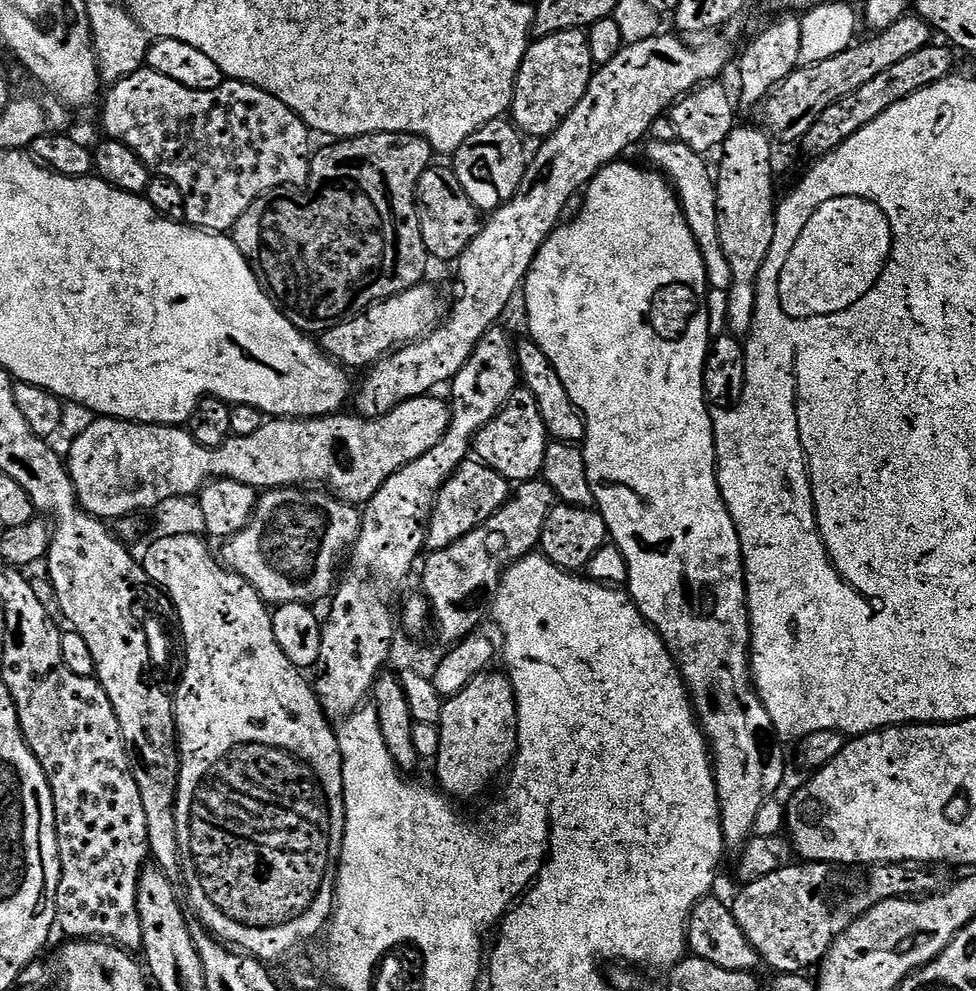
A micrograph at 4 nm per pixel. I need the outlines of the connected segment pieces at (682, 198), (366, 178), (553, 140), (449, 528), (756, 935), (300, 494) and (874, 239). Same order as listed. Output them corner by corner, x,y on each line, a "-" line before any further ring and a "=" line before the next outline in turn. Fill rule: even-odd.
675,138
669,140
647,141
647,163
656,169
672,185
673,191
679,198
680,208
683,210
687,225
698,242
699,252
702,254
703,265
706,266
708,287
711,291
727,293
732,286
733,274
730,264
722,252
721,240
717,230
717,196
713,173
707,168
705,157
=
375,132
369,136
353,136
351,138
340,138
332,144
329,148
324,148
315,153
312,157
312,165
308,171
308,183
303,185
302,191
299,187
289,186
286,188
278,188
275,192
267,192
262,194
255,202
250,206
250,210
246,210
246,214
242,214
242,218
238,218
235,228
232,229
230,235
232,241
238,246
238,250
246,258
246,262
252,268
252,273
255,274
260,279
260,284
264,287
264,291
267,292
268,296
272,301
276,303
276,309
281,312
281,314
286,317
286,319
295,327
300,329
301,332
305,334
319,334
324,332
328,328
333,328
338,326
342,322
346,322
350,318
354,318
359,312
364,312
372,304
376,304
379,300
385,300
391,296
397,296
400,292
405,292
410,290
415,284
421,283
425,279
424,271
427,270
428,264
430,265
430,257
426,246
422,242
422,230
420,229
420,214
416,210
416,187
418,182
422,178
422,174
425,170
433,163
434,153
432,147
425,142
420,136
412,136
409,132
=
657,34
646,38
646,42
634,42
625,44
610,62
599,65
593,71
592,80
588,84
586,94
582,94
582,102
570,110
567,118
543,141
544,144
536,152
536,157
527,161
524,169
524,177
520,183
520,191
515,198
507,200
501,208
496,209
483,221
478,235
470,246
462,253
458,261
456,276
460,281
456,284
456,301
450,304
450,311
445,315
440,327
432,331
429,336
423,336
421,340
415,340
413,344
405,344
397,348
395,352
383,356
377,364
363,373
364,381
360,389
355,389
355,411
361,416
375,418
385,416
390,410
394,410
402,402
406,402
415,396
427,396
439,384
447,385
466,366
470,354
478,346
482,334
486,334
497,323
496,320
508,308
512,295
521,291
524,277
536,257
536,251
540,249
542,242
561,223
560,215
568,204
572,195
579,193
581,189
592,181
594,174
607,164
619,161
620,156
631,144
636,144
645,139
647,132
651,130
652,123
660,115
667,113
672,105
692,91
693,88
717,79
716,76
728,64
728,48
724,44
704,44
701,48
691,48
679,40
681,37
664,36
=
475,458
462,461
436,493
436,503
432,506
426,525
427,551
437,552
458,542
481,522
491,518
508,501
509,495
510,481
505,476
490,470
=
793,862
779,868
766,878
744,884
730,907
734,922
738,922
750,946
769,964
776,974
800,974
811,966
819,965
841,934
878,902
906,900
931,896
945,887
943,871
932,866
909,866
908,864
882,864
872,872
853,892
840,896
832,904
828,893
829,865
815,862
=
312,486
273,488
259,497
250,523
225,543
228,545
222,555
223,563
246,578
246,582
250,582
269,605
298,602
312,606
315,600
327,601
338,584
336,567
340,564
340,555
344,551
345,555
355,545
360,533
361,515
359,507
340,500
328,490
317,490
=
836,196
830,202
819,204
810,222
806,222
802,234
798,234
798,242
794,242
794,250
791,250
782,267
778,294
783,310
794,319
802,319
838,314
854,306
854,302
862,299
875,286
891,249
892,231
881,205
857,196

